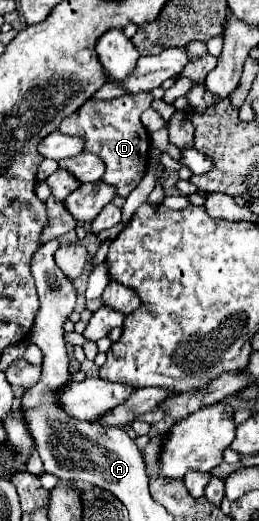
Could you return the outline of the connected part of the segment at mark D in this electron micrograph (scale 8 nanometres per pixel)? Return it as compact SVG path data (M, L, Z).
M149 92L129 94L113 100L89 100L75 114L65 118L59 126L63 134L85 138L85 150L97 154L105 162L105 184L117 186L117 194L129 196L129 192L141 182L149 164L149 132L141 124L139 116L153 102Z

